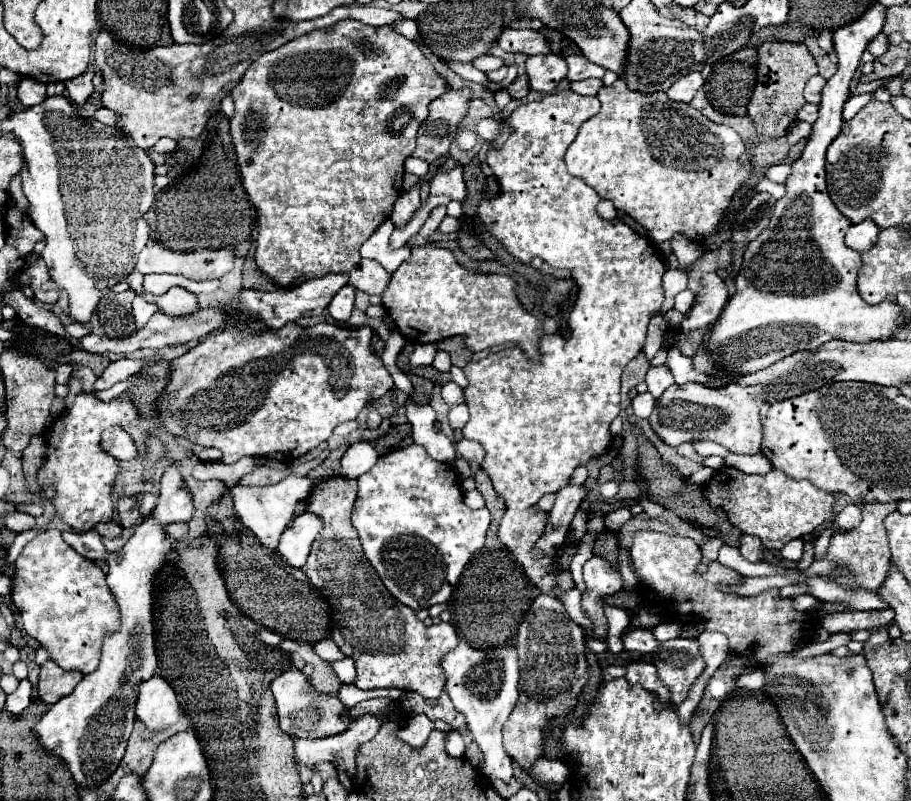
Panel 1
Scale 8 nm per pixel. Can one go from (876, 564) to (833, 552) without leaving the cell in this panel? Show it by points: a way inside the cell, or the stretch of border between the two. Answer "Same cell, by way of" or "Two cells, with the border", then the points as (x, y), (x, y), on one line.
Same cell, by way of (876, 560), (864, 566)

